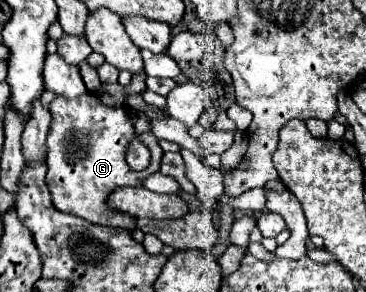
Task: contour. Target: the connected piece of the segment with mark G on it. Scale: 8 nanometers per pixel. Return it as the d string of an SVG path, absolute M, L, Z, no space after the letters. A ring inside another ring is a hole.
M84 93L76 99L64 99L56 97L50 105L52 123L50 133L46 139L48 155L46 155L46 185L52 193L52 203L58 211L74 213L90 223L98 225L110 225L110 227L124 227L128 231L134 231L134 219L126 213L114 211L106 205L106 197L122 187L138 187L142 179L158 171L162 149L158 145L158 139L150 133L136 135L130 113L126 107L110 109L98 101L96 95ZM138 139L150 149L150 165L144 171L132 171L126 163L126 151L130 147L130 141Z

